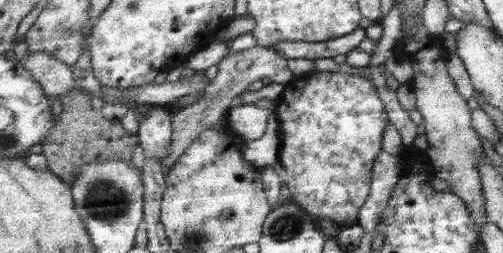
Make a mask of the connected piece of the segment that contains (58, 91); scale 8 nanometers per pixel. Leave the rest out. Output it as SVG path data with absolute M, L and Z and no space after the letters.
M27 52L22 62L24 67L28 68L32 75L44 86L45 92L49 96L62 97L66 92L77 86L73 67L58 58L53 58L46 52Z

